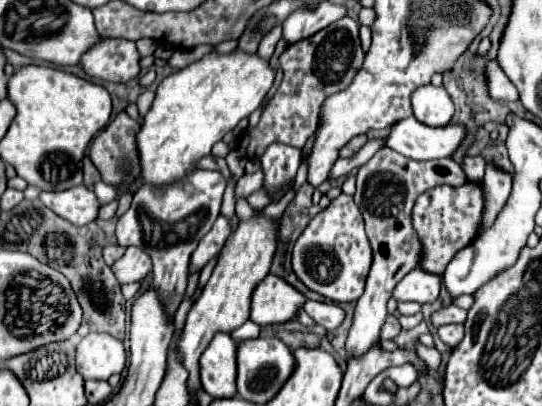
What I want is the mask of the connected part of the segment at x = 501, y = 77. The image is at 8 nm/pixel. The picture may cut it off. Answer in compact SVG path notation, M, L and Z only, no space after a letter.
M486 59L484 79L486 79L488 95L494 101L518 101L520 99L516 85L512 85L508 75L500 69L500 65L494 59Z

